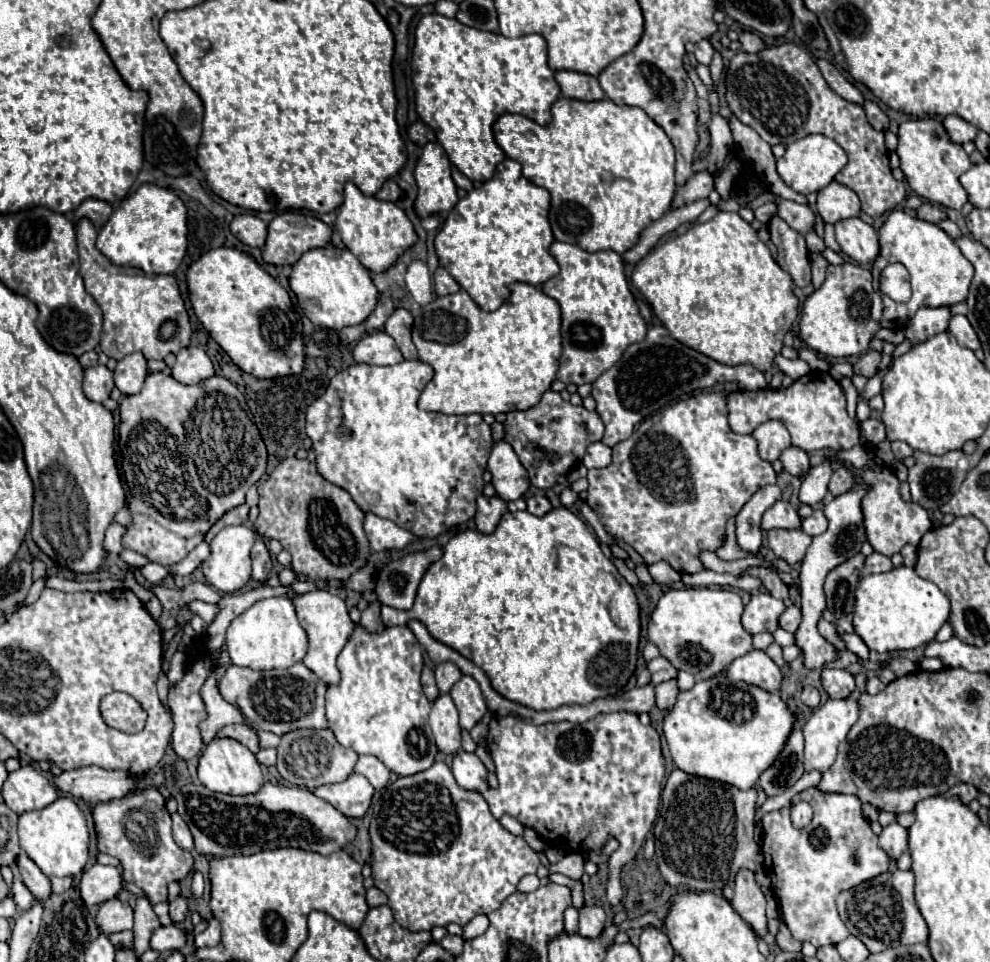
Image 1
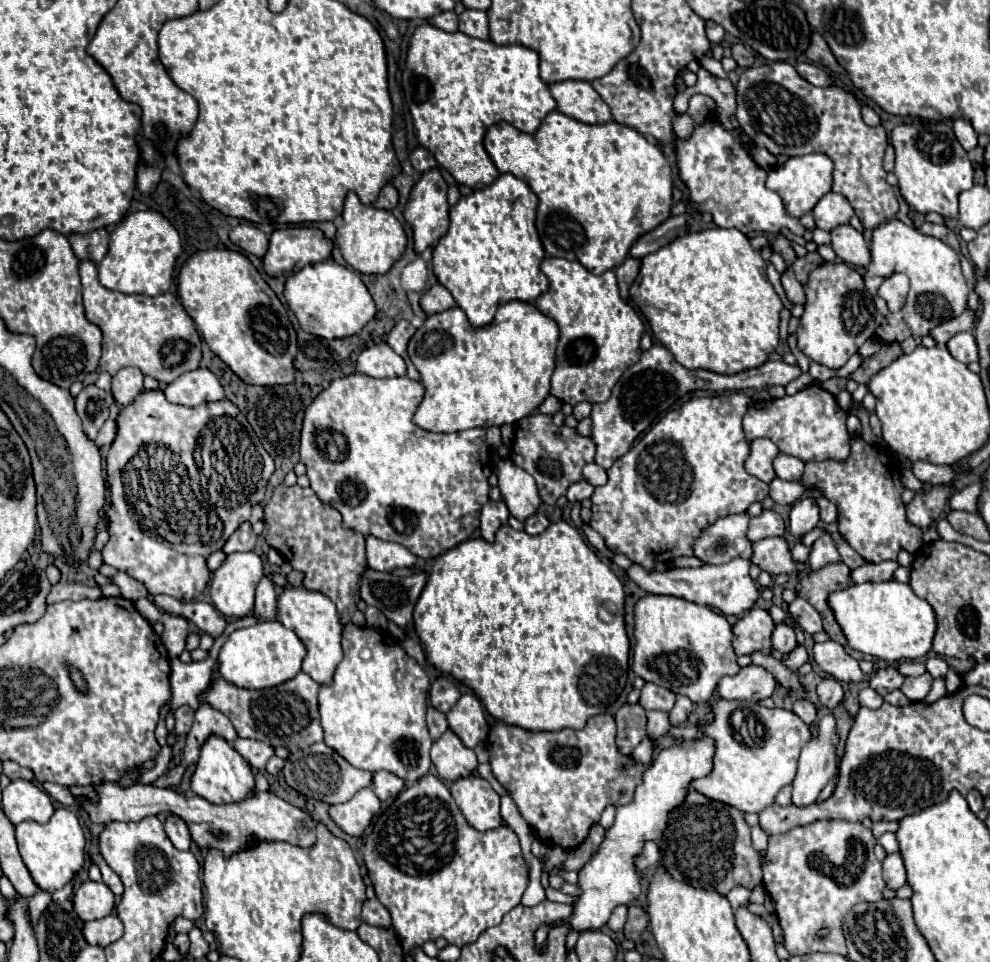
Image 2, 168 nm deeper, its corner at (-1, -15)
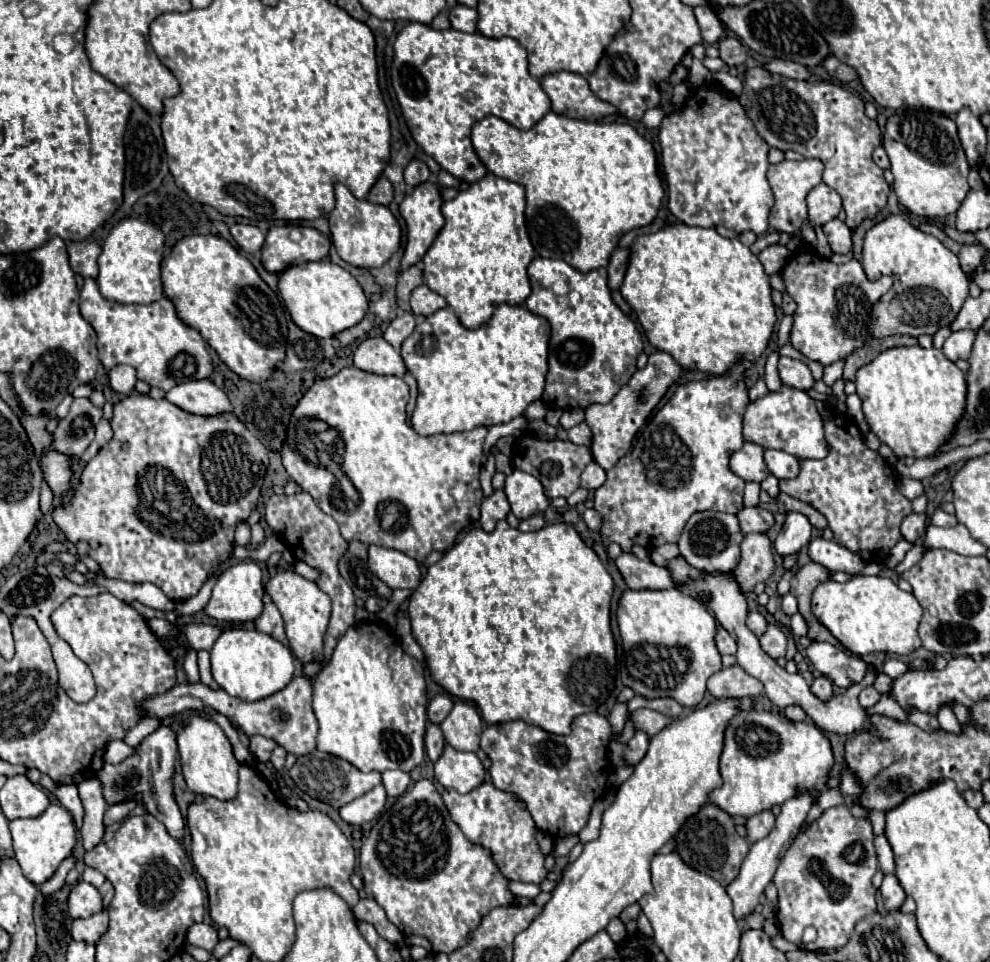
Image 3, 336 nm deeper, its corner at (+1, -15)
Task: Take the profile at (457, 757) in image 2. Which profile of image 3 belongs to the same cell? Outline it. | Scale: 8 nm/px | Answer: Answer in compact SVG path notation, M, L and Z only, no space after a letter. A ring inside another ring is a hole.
M447 744L443 756L434 763L434 776L443 788L467 794L485 782L487 772L477 754L461 752Z

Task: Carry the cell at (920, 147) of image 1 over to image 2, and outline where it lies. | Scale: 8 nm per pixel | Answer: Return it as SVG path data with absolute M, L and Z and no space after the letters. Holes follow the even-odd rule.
M917 122L901 124L891 132L891 144L895 148L895 176L899 178L899 190L905 202L921 212L937 212L943 218L957 218L957 196L973 186L973 166L967 152L957 142L953 130L945 122Z

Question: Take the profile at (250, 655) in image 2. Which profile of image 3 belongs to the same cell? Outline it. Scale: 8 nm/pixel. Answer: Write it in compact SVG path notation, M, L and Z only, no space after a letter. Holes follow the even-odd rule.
M225 630L211 648L211 672L213 680L231 696L241 700L263 700L273 692L279 692L293 678L293 654L281 642L251 630Z

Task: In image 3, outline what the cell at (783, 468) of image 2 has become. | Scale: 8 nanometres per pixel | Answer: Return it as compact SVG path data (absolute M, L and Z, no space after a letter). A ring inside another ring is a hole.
M765 450L765 464L775 478L795 478L799 474L799 460L783 450Z

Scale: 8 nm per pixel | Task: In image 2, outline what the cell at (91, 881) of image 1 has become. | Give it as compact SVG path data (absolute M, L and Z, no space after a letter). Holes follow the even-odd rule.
M87 880L73 894L73 906L83 922L99 920L115 910L115 894L107 884Z

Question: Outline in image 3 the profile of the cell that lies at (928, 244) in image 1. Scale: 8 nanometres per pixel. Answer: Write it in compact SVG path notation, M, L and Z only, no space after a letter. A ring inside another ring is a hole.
M891 214L885 220L877 222L871 230L865 234L865 244L863 244L863 258L861 264L865 268L865 274L875 280L883 274L889 274L893 278L891 290L873 304L873 314L875 314L875 338L885 338L893 334L909 334L909 336L921 336L921 334L935 334L941 326L949 326L957 312L961 310L961 304L969 296L969 276L961 270L959 258L945 248L937 238L917 230L911 226L901 214Z

